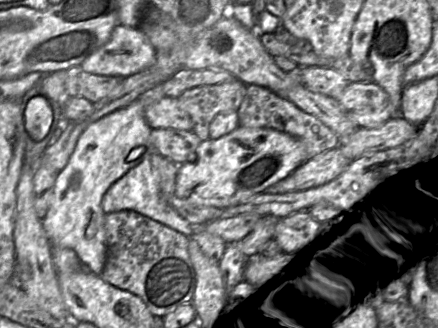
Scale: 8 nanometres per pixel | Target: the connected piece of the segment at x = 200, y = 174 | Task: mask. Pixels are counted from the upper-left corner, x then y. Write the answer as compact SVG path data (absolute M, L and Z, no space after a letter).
M241 126L218 139L205 140L197 147L196 154L193 163L179 165L175 198L219 209L238 205L265 192L307 160L305 145L291 135L270 128Z

